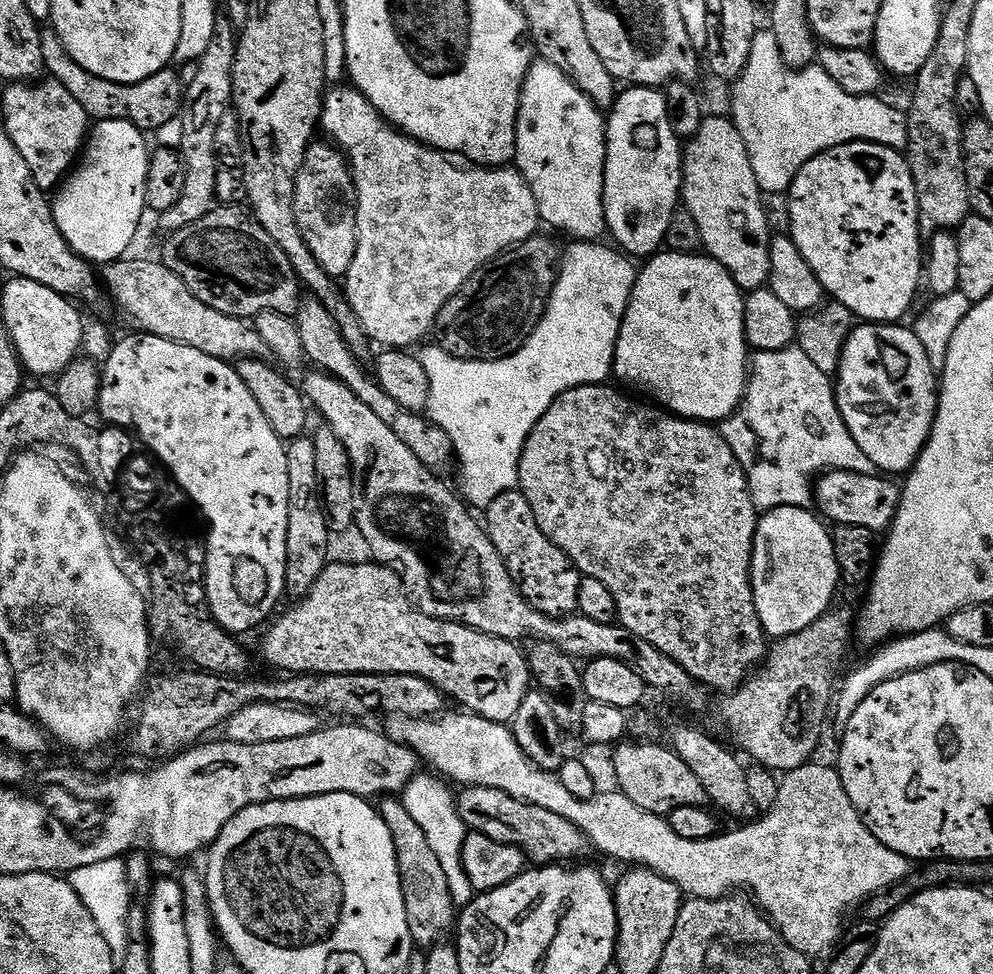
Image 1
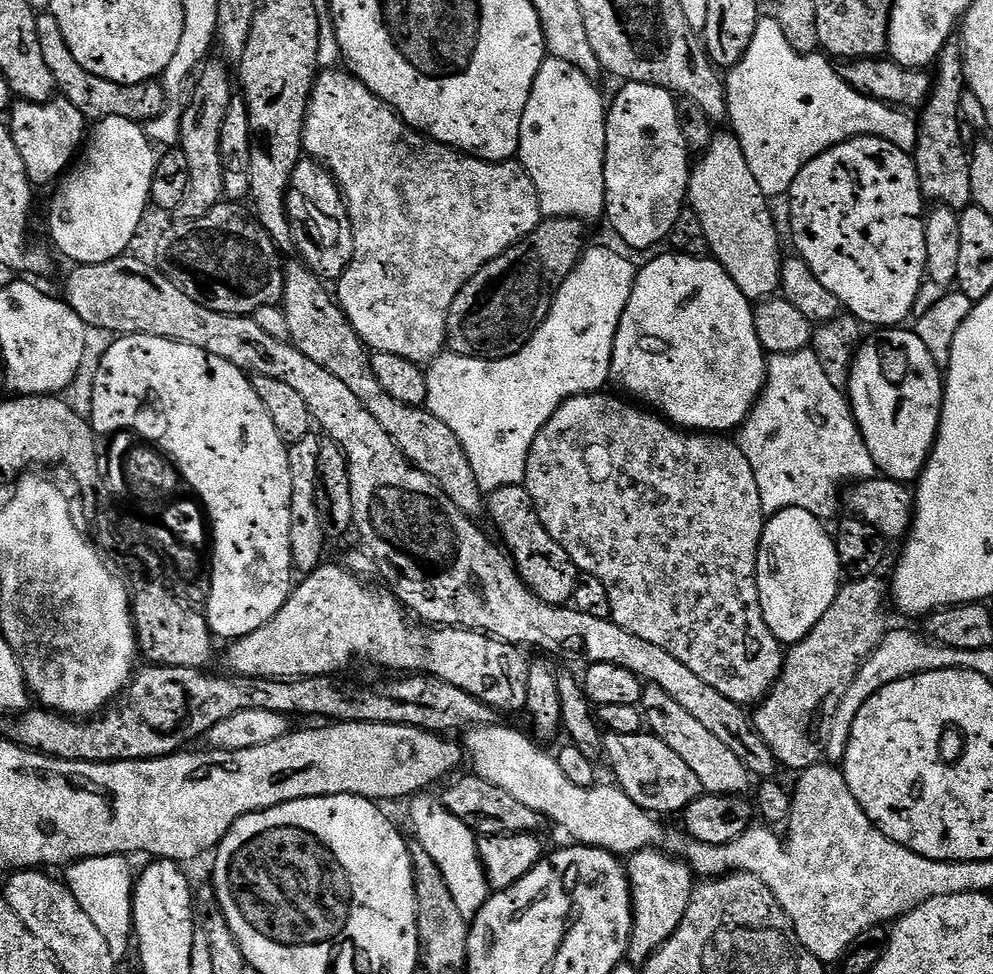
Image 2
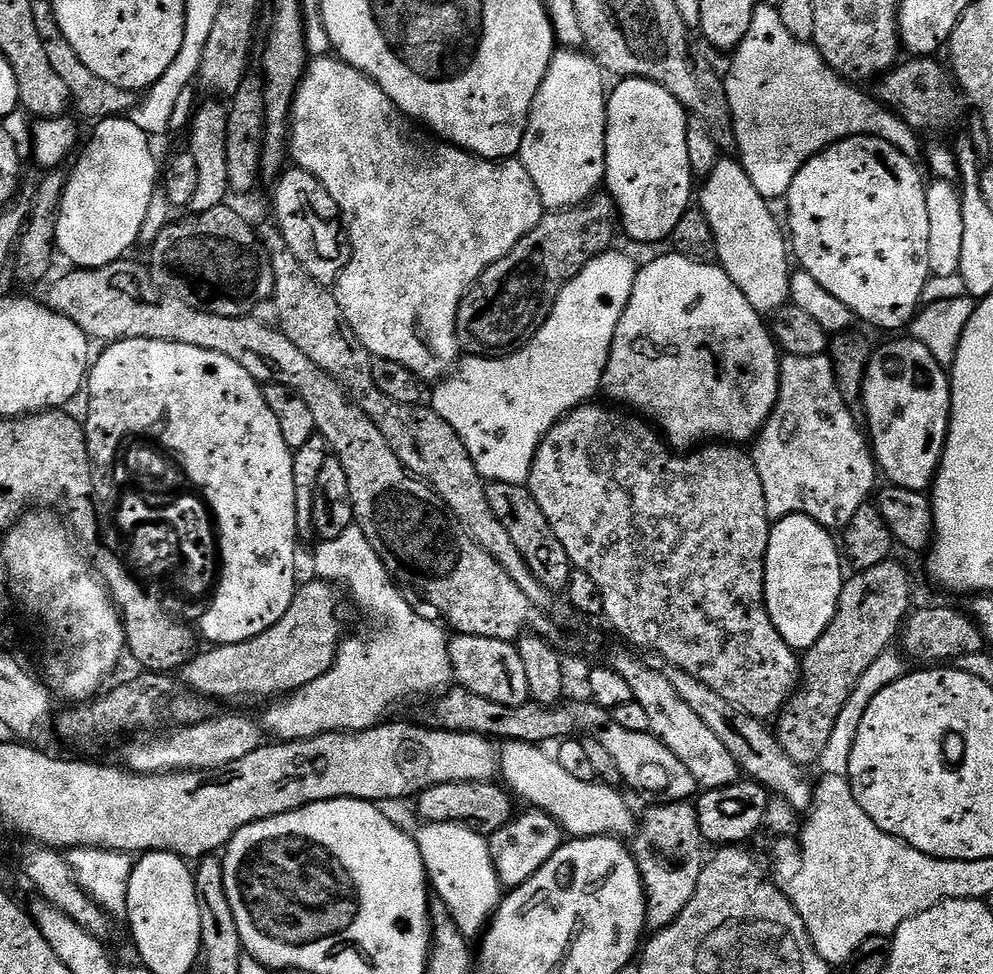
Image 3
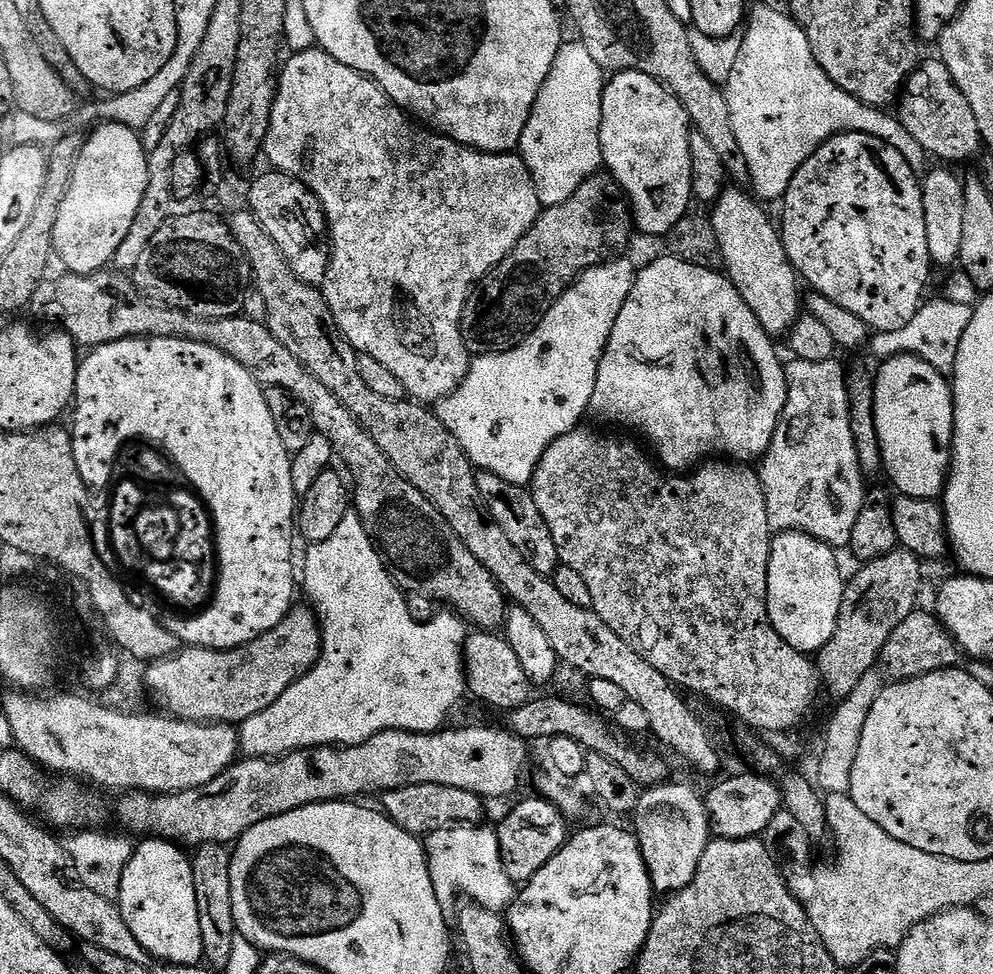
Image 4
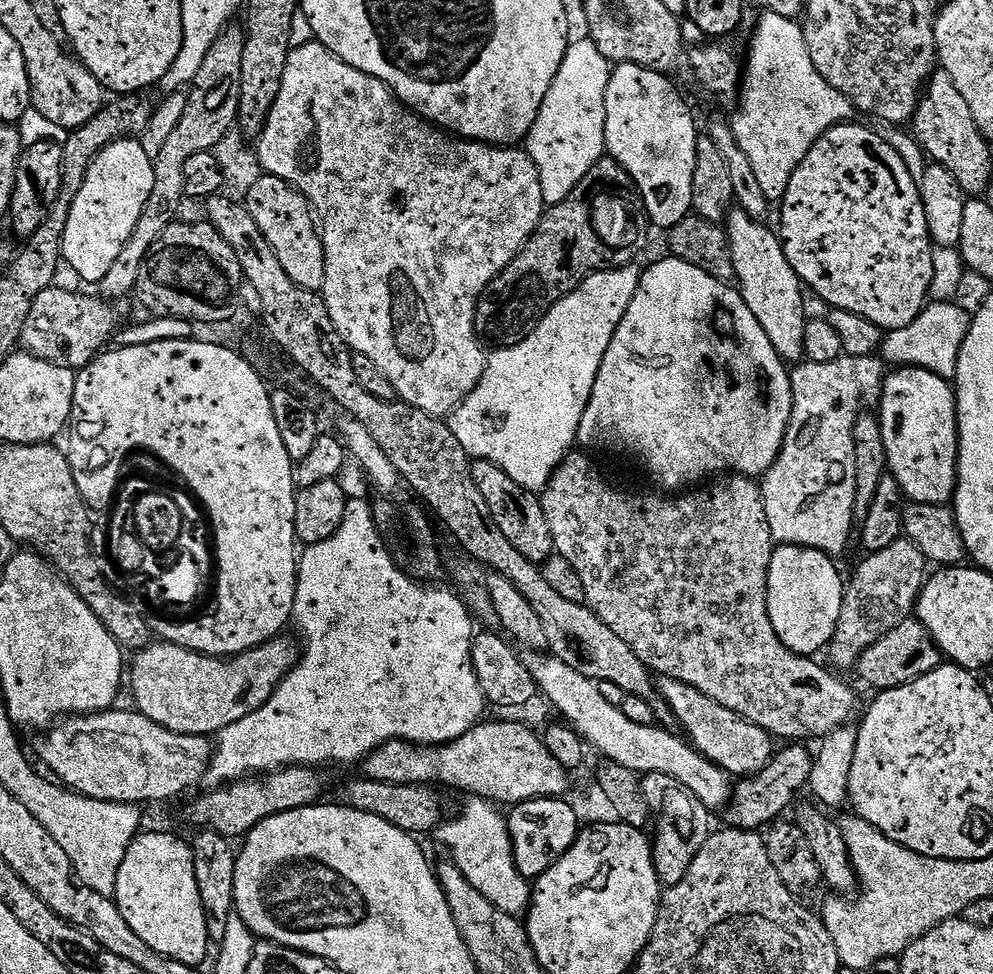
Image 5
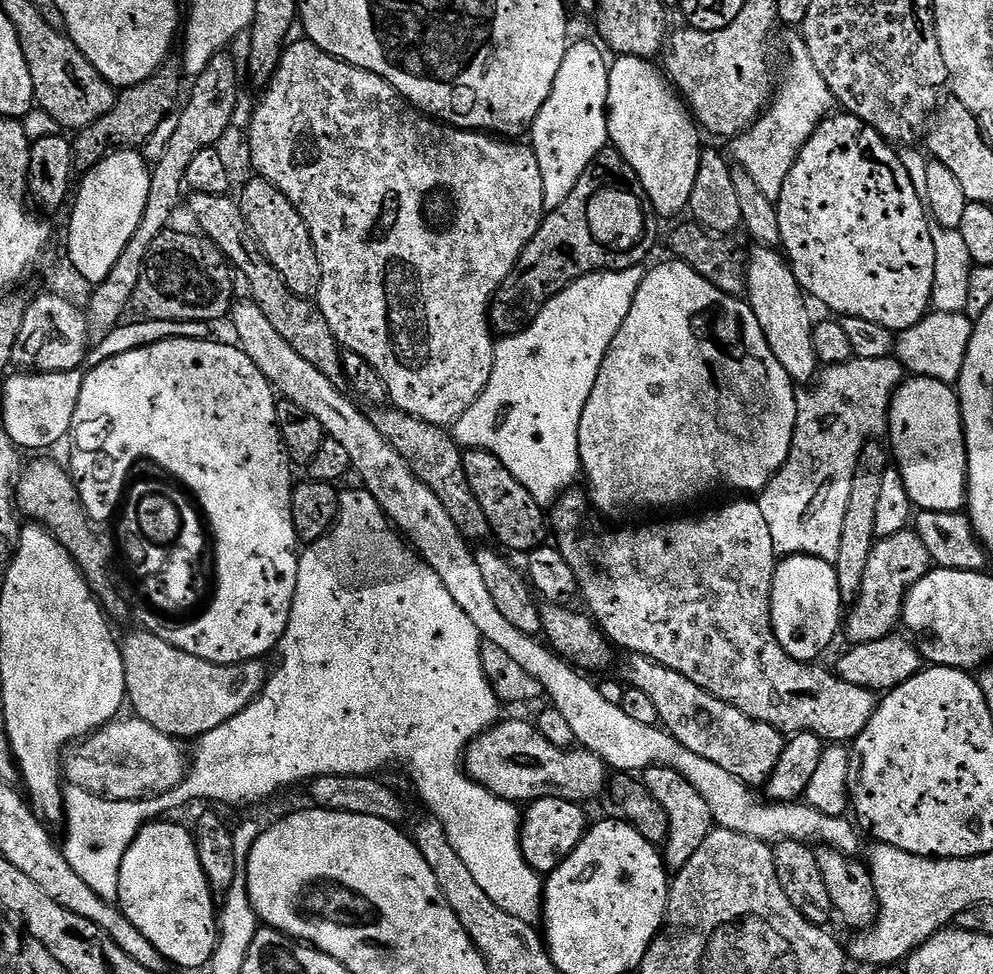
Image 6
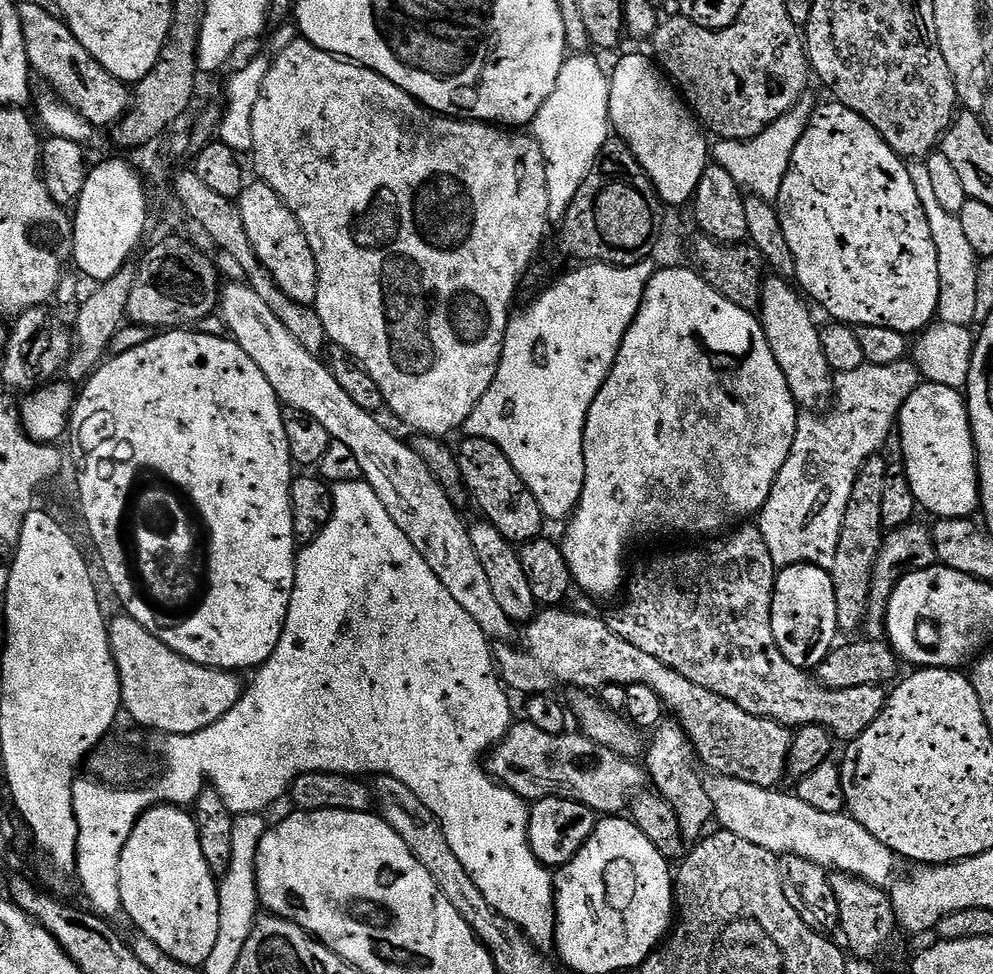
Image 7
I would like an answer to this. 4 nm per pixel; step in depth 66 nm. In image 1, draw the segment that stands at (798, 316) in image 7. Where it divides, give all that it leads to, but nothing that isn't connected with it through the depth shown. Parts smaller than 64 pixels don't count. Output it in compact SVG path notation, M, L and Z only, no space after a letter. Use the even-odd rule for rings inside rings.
M709 115L698 134L687 141L682 152L684 186L682 204L702 230L703 251L719 262L745 293L763 288L770 274L770 246L774 232L768 229L765 193L754 178L746 142L727 115Z

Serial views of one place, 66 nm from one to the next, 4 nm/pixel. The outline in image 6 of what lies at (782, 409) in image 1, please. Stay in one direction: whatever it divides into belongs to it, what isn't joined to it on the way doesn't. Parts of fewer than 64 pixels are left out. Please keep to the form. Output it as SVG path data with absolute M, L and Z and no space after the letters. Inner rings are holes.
M887 356L886 358L866 358L865 360L853 358L847 360L845 364L827 365L827 367L819 373L815 383L807 390L804 390L809 390L809 392L801 391L799 395L797 395L796 405L798 406L798 418L796 419L796 429L794 430L794 438L790 446L790 454L786 458L784 465L777 470L776 477L768 483L767 488L759 493L758 496L758 503L762 510L762 515L766 517L766 522L770 522L770 538L774 538L774 550L781 557L813 556L814 558L822 558L829 562L835 562L838 558L838 546L842 546L842 522L846 522L846 510L850 506L850 482L854 482L854 470L858 466L858 456L869 438L880 438L880 436L883 437L885 433L887 433L888 411L892 405L892 395L894 395L897 388L904 383L905 379L906 371L903 365L892 356Z

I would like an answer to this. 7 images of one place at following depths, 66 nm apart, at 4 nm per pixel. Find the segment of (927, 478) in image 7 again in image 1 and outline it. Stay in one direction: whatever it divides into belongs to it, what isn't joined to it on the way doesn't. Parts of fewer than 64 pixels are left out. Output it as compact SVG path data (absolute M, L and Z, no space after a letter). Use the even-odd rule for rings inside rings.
M860 322L855 325L842 350L840 370L834 377L836 405L854 438L858 450L874 462L874 466L884 474L907 474L916 465L917 458L932 433L932 423L936 421L938 403L938 374L931 368L926 350L911 327L900 328L899 323L873 324Z

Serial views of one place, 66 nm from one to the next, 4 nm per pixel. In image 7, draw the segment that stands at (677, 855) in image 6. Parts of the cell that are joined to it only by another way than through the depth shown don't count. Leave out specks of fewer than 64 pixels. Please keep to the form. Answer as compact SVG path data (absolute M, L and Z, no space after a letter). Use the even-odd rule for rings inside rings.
M675 718L663 720L660 727L651 733L651 736L652 746L649 750L647 747L646 755L642 760L647 779L660 797L677 812L678 824L681 826L684 840L688 842L699 841L705 835L706 829L704 827L708 823L711 825L714 817L708 785L705 777L703 775L700 777L701 769L698 767L696 748L692 745L692 740L686 734L680 721Z

